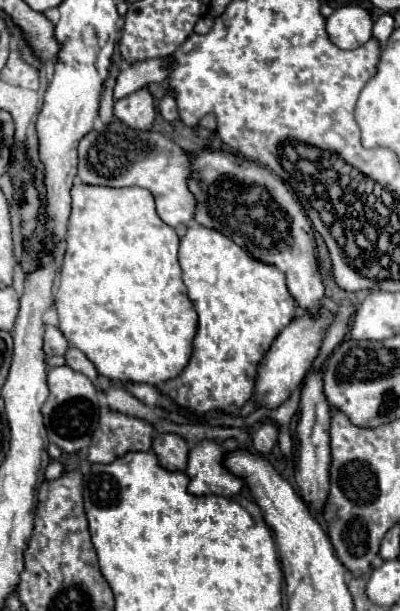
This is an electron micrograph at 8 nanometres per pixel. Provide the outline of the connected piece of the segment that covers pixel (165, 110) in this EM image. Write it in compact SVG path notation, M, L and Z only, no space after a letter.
M166 92L166 94L164 94L164 98L160 100L158 108L160 108L162 116L164 116L168 122L178 120L178 108L176 108L176 100L174 100L174 96L172 96L170 92Z

